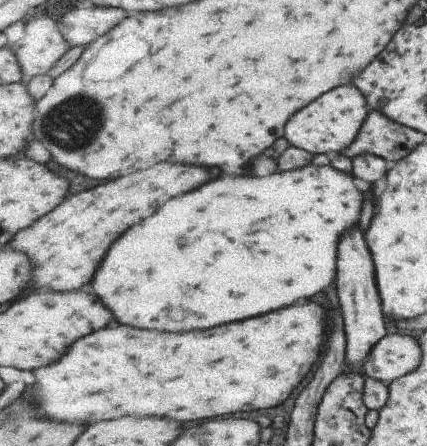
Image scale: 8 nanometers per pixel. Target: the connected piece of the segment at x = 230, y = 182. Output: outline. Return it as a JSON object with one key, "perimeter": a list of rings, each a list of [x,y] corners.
{"perimeter":[[[308,165],[290,172],[274,172],[268,178],[258,176],[222,176],[218,180],[212,180],[204,184],[202,188],[170,200],[158,214],[152,218],[140,222],[138,226],[130,228],[114,246],[108,250],[98,274],[94,276],[92,290],[94,294],[110,308],[116,316],[116,320],[124,326],[134,326],[142,330],[160,330],[160,332],[186,332],[186,330],[202,330],[212,328],[220,324],[232,324],[246,318],[262,316],[266,312],[274,312],[284,306],[292,306],[300,300],[312,298],[320,292],[324,292],[334,280],[336,280],[336,254],[338,254],[338,240],[344,232],[348,232],[354,224],[358,224],[360,210],[362,210],[362,194],[364,185],[358,181],[353,173],[347,174],[331,165],[314,166]]]}

